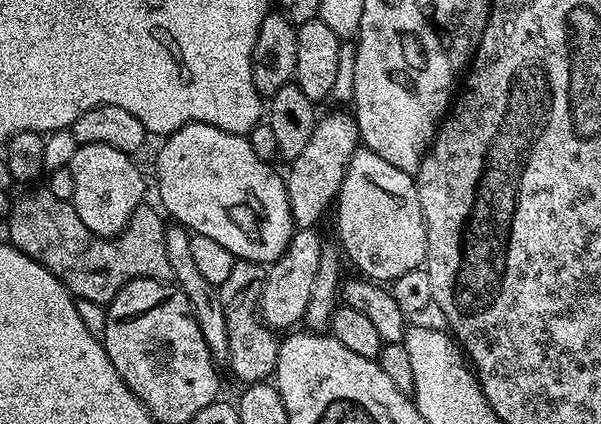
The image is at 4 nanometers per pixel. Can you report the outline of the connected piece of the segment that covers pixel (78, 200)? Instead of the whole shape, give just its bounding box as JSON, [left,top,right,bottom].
[67,143,145,239]

